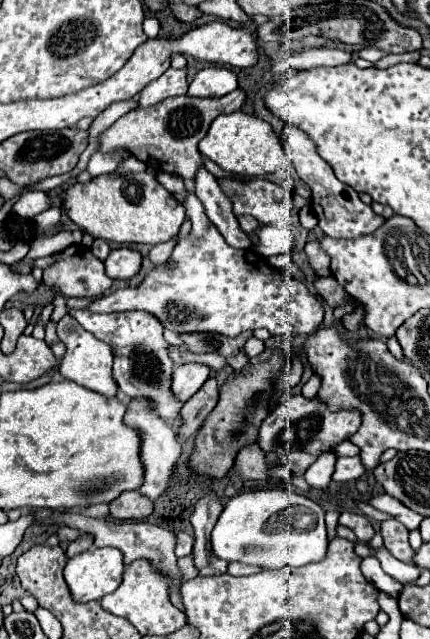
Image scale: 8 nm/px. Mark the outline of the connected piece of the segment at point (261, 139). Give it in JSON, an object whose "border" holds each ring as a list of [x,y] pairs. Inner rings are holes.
{"border":[[[233,112],[233,114],[221,114],[219,118],[213,120],[207,136],[199,142],[199,152],[203,158],[213,160],[219,164],[223,170],[241,174],[241,176],[267,176],[275,174],[281,166],[283,158],[283,146],[273,132],[273,128],[245,112]]]}

